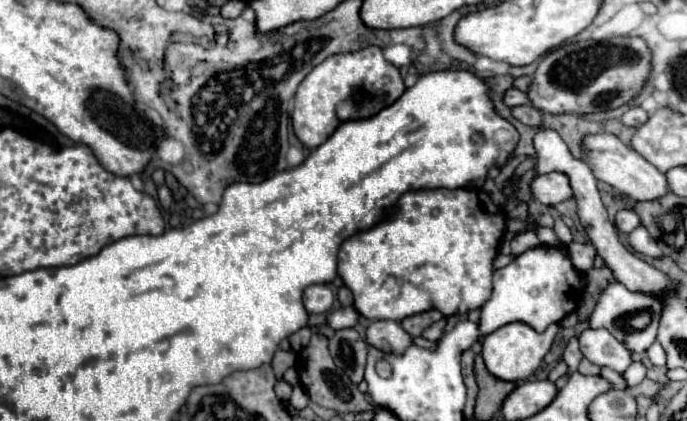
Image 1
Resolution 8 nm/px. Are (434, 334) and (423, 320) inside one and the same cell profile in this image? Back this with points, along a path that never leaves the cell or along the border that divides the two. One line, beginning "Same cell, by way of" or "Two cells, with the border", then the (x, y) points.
Two cells, with the border (421, 336), (421, 333), (423, 333), (425, 329), (428, 329), (428, 326), (432, 326), (434, 322), (439, 322), (443, 317)

